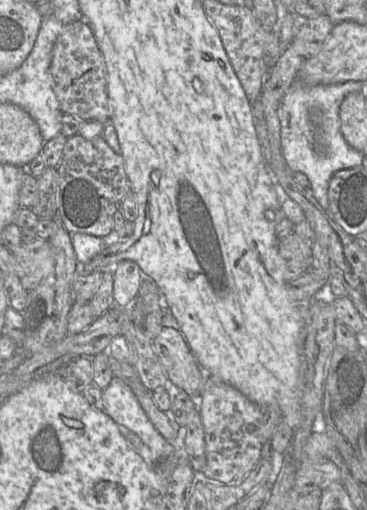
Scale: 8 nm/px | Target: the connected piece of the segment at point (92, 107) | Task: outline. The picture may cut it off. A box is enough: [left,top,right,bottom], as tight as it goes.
[50,19,111,123]

